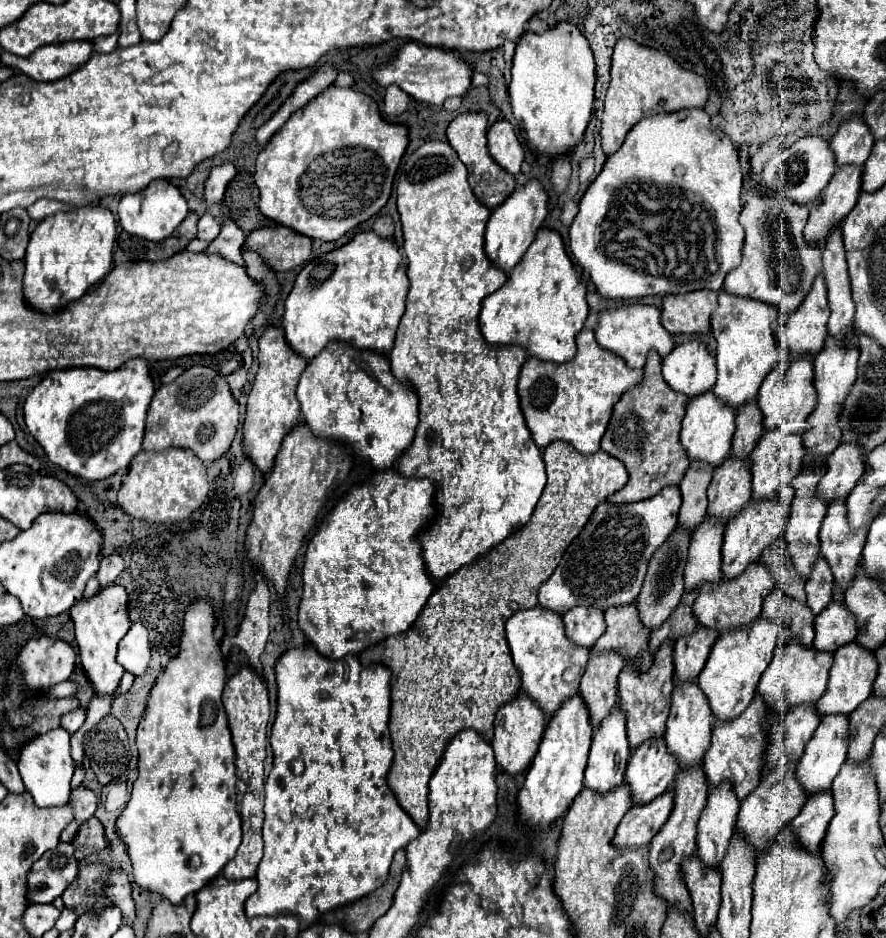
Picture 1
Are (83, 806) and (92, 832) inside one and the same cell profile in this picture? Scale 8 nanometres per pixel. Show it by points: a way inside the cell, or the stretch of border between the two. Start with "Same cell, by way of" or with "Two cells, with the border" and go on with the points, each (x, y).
Two cells, with the border (71, 842), (75, 837), (76, 831), (80, 828), (80, 825), (82, 825), (82, 823), (85, 823), (88, 819), (91, 819), (94, 816)

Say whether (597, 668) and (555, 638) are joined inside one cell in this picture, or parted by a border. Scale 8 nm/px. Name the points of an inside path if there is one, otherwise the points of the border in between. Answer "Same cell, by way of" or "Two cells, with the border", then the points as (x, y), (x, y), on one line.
Two cells, with the border (578, 694), (583, 674), (585, 673), (586, 667), (588, 666), (590, 651)

